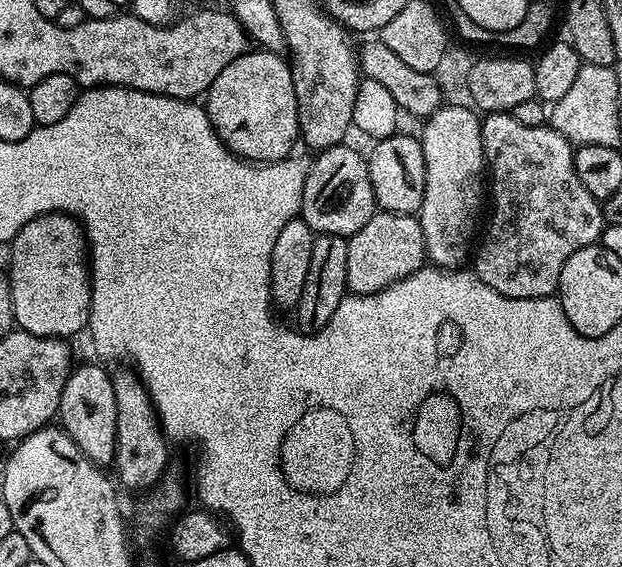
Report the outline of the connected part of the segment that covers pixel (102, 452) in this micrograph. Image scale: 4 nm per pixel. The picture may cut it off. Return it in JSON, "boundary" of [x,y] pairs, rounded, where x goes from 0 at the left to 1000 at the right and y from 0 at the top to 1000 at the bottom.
{"boundary":[[[130,646],[113,658],[101,684],[98,721],[95,725],[95,750],[109,762],[114,776],[138,801],[138,804],[161,825],[169,825],[182,813],[185,797],[185,691],[177,654],[162,646]]]}

